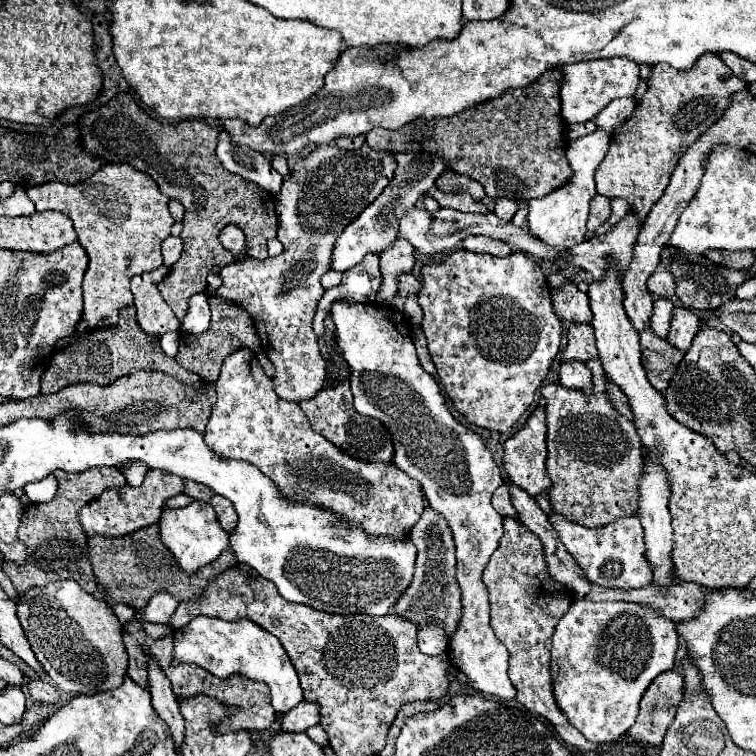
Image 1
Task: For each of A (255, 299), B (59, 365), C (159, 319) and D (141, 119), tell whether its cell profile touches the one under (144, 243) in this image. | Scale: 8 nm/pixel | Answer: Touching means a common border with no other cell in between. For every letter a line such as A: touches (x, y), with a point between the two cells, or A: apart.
A: apart
B: touches (116, 323)
C: touches (138, 275)
D: touches (145, 173)

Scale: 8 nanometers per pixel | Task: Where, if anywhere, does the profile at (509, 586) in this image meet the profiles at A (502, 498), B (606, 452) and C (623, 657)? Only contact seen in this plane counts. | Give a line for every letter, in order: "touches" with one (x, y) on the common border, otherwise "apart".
A: touches (510, 517)
B: apart
C: touches (551, 682)

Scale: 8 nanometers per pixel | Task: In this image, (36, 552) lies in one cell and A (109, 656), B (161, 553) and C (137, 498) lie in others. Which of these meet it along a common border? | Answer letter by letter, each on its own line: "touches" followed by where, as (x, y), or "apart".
A: touches (61, 580)
B: touches (92, 566)
C: touches (91, 501)

